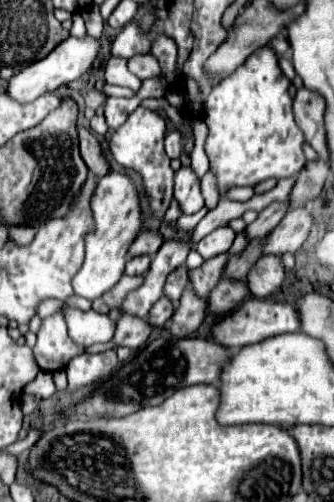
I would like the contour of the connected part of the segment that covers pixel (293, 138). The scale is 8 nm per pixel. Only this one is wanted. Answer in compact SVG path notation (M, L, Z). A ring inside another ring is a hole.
M270 46L258 48L252 52L246 62L234 70L228 78L220 80L208 94L204 120L208 124L208 138L206 138L206 154L210 158L210 168L218 176L220 194L228 186L254 186L266 178L290 178L302 170L306 164L302 142L304 136L294 122L292 114L292 98L290 98L290 80L278 66L278 56Z

